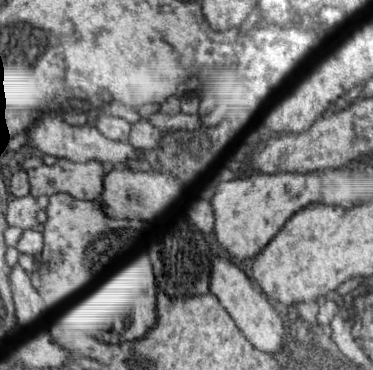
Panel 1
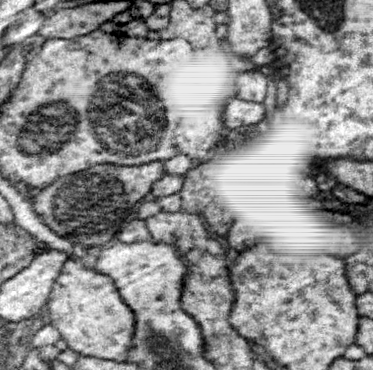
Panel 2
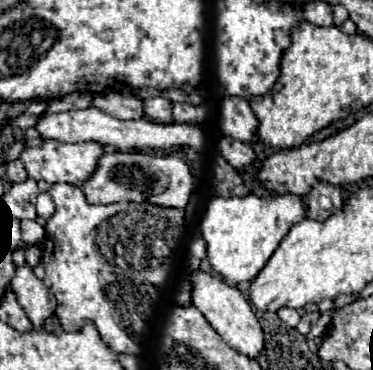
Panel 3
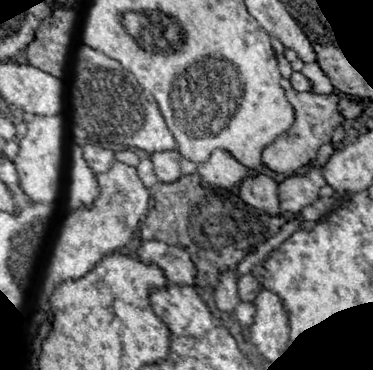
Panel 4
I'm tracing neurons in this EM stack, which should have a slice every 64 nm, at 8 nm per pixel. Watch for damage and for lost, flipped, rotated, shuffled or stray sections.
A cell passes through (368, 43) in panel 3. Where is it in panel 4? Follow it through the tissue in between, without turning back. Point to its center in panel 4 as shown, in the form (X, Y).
(101, 331)

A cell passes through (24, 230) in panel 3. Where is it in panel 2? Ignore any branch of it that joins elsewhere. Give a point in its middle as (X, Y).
(137, 29)

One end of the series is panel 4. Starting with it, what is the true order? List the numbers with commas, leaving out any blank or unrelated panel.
4, 2, 1, 3

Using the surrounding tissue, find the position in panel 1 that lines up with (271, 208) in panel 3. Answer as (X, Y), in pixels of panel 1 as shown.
(278, 189)

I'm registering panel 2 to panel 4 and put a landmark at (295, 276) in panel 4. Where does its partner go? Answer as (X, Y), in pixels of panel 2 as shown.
(322, 122)

